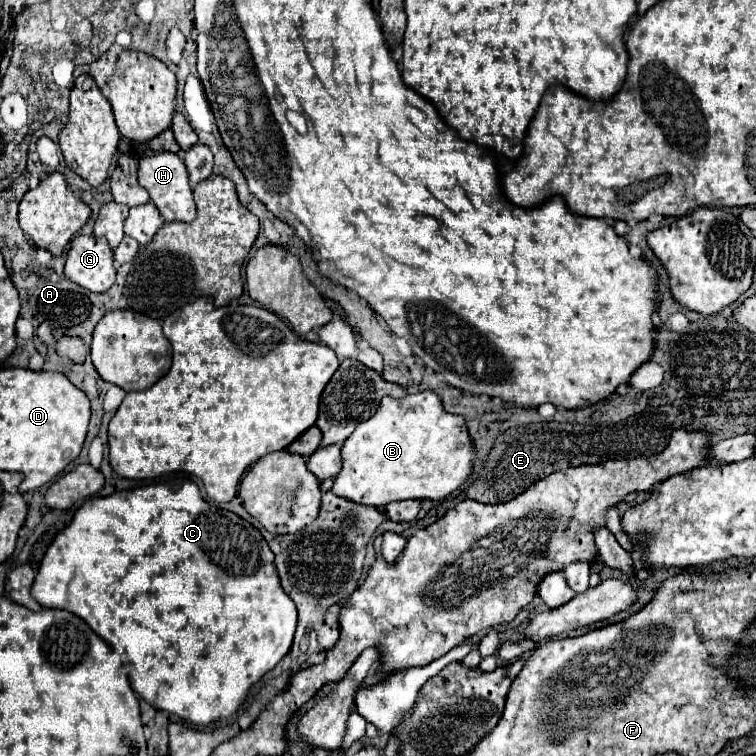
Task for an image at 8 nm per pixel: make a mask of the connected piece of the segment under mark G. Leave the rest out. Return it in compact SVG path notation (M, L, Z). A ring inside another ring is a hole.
M77 235L67 253L65 275L87 291L107 291L117 275L109 243L95 235Z

